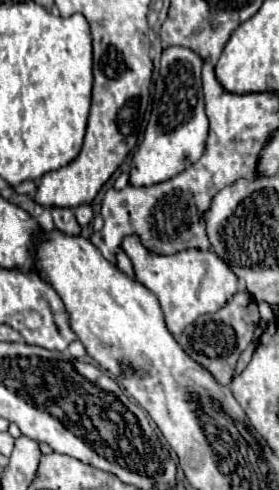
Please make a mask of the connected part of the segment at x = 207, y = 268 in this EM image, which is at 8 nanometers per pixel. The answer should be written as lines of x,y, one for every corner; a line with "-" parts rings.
138,235
126,237
122,249
132,259
136,279
158,297
166,327
172,335
180,335
184,327
194,323
200,315
218,311
238,289
236,275
212,250
190,249
180,251
178,255
154,255
154,251
146,251
146,247
138,243

